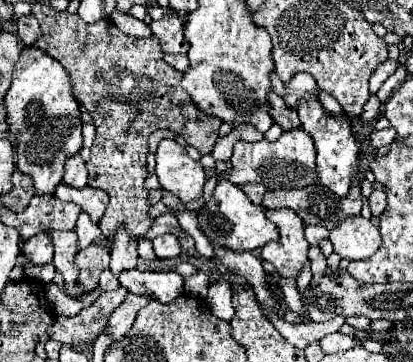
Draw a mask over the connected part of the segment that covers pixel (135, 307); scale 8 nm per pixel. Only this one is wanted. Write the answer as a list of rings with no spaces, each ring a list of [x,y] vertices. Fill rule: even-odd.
[[[127,293],[125,301],[109,315],[109,321],[107,321],[107,325],[105,325],[105,333],[111,335],[111,339],[113,339],[111,345],[115,345],[119,339],[125,337],[125,333],[131,329],[131,325],[133,325],[133,321],[135,321],[137,311],[139,311],[143,305],[147,305],[147,299],[149,299],[149,297],[139,297],[139,295]]]

